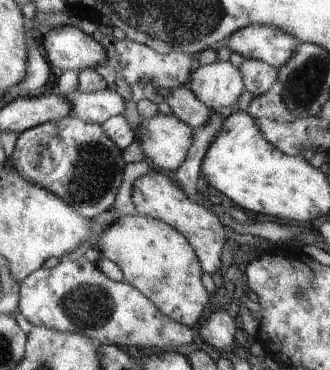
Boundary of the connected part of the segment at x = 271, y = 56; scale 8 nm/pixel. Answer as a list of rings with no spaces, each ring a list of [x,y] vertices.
[[[253,24],[230,35],[224,45],[244,58],[261,60],[278,69],[294,56],[300,43],[279,28]]]

